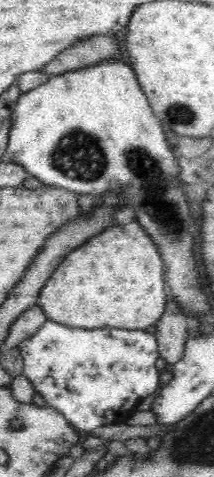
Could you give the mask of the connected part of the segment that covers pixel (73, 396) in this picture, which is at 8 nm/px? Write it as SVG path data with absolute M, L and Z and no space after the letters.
M47 320L35 335L19 343L18 348L23 356L22 374L31 380L35 391L45 398L46 405L64 415L78 432L93 431L103 425L126 423L141 400L153 395L159 387L161 371L155 366L155 361L160 357L157 336L146 330L116 327L88 330Z

